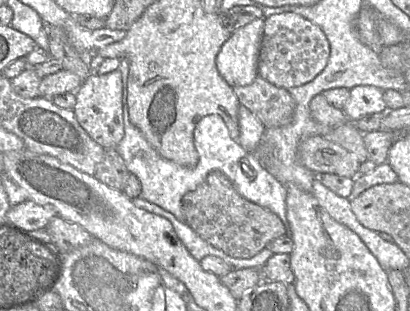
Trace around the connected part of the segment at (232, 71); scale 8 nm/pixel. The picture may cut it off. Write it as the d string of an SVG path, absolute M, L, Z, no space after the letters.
M256 18L233 31L217 54L217 69L230 86L246 86L258 76L265 19Z

